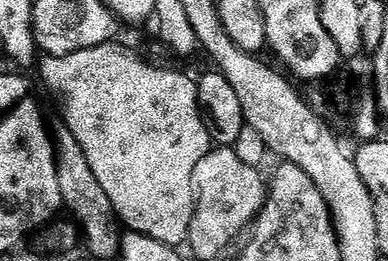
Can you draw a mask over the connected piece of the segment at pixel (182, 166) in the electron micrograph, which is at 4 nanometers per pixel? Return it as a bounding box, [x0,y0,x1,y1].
[39,42,210,245]

